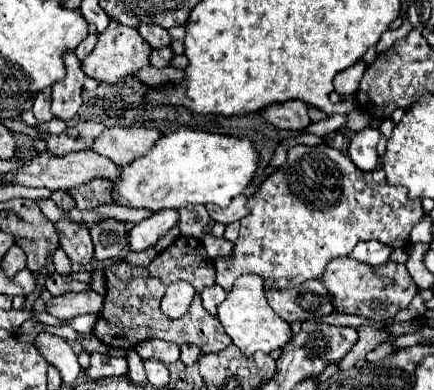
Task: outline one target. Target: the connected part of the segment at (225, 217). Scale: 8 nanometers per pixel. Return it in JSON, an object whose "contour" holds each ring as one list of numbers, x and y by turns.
{"contour":[[240,195,236,197,236,201,232,201,232,205,228,205,226,209,220,209,218,205,206,205,210,217,218,223,234,223,234,221,240,221,240,217,244,217,248,213,246,209,246,195]]}

